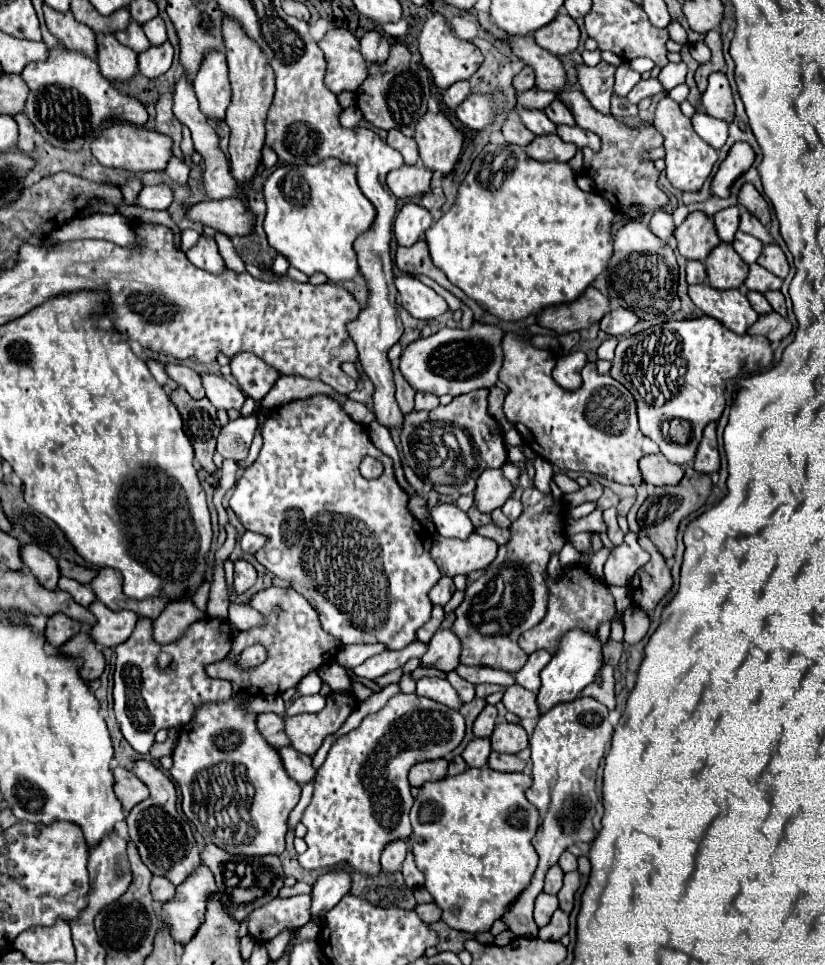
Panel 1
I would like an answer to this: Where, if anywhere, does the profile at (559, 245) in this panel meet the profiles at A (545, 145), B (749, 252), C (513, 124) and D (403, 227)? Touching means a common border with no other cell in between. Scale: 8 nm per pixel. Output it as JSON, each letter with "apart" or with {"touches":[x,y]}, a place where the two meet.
{"A":{"touches":[542,161]},"B":"apart","C":{"touches":[513,143]},"D":{"touches":[427,229]}}

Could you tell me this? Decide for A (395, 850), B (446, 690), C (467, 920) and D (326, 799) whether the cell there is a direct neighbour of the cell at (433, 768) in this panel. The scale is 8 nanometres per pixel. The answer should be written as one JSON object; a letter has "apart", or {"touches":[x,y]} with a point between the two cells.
{"A":"apart","B":"apart","C":{"touches":[432,781]},"D":{"touches":[421,762]}}

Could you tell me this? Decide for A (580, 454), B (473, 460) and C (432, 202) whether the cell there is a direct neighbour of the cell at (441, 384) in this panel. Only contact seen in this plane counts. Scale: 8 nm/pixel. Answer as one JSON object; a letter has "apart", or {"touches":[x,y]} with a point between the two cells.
{"A":{"touches":[503,356]},"B":{"touches":[471,391]},"C":"apart"}

